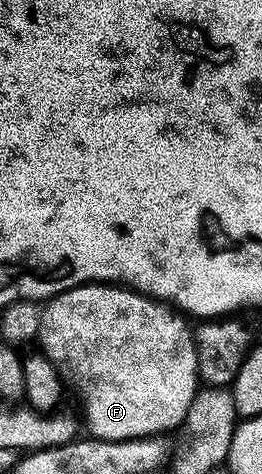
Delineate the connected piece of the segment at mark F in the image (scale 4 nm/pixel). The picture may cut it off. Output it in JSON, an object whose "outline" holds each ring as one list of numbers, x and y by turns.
{"outline":[[88,282,86,286,61,292,42,307,41,313,43,323,38,345,59,370,63,382,79,393,87,426,96,439,125,441,150,438,166,435,186,423,189,404,201,383,195,336,192,327,187,327,188,319,182,313,146,294,105,282]]}

